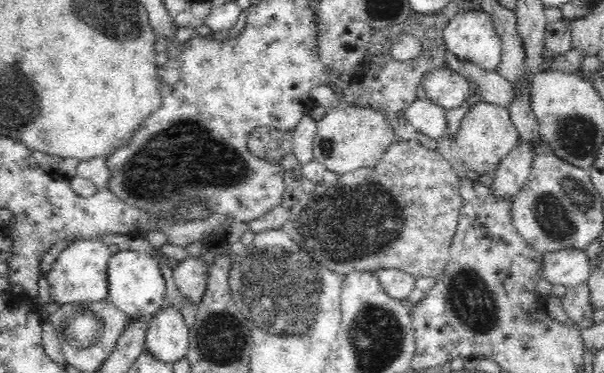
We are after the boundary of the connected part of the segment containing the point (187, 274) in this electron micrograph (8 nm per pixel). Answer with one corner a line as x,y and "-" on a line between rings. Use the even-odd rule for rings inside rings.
187,257
182,262
173,267
173,278
178,289
187,295
193,303
199,304
203,300
203,295
208,289
208,280
212,275
214,263
209,264
202,257

